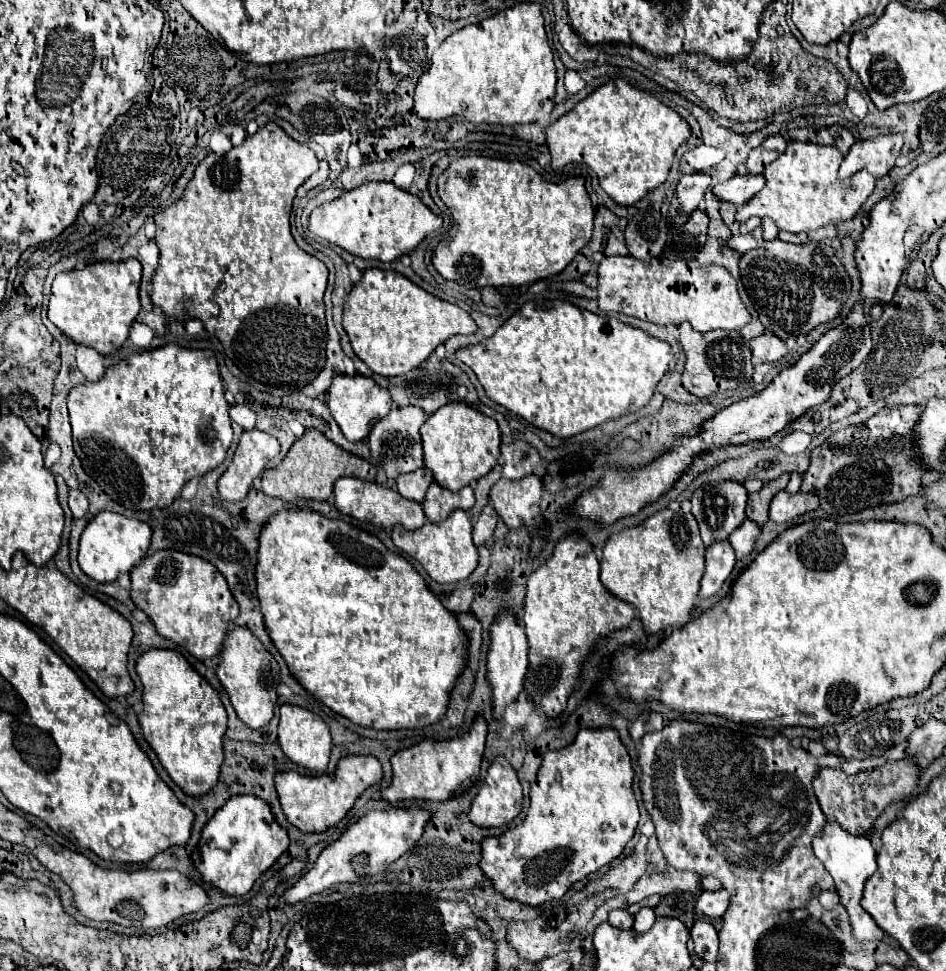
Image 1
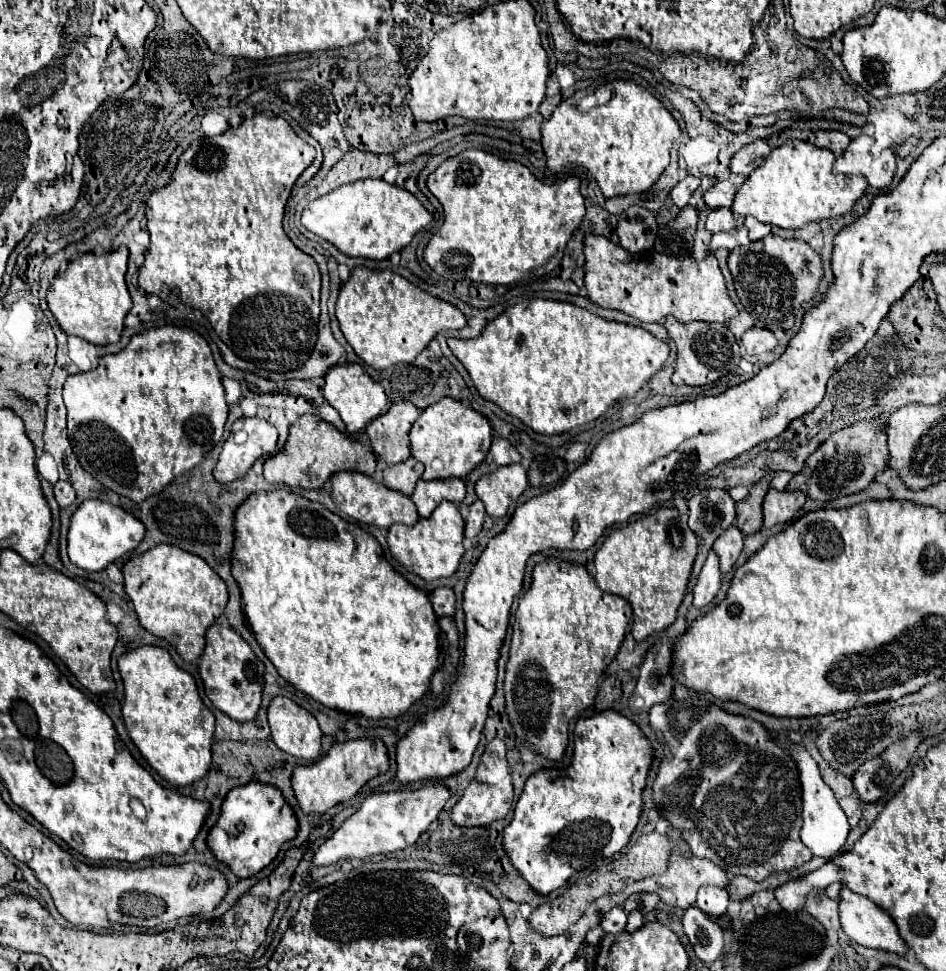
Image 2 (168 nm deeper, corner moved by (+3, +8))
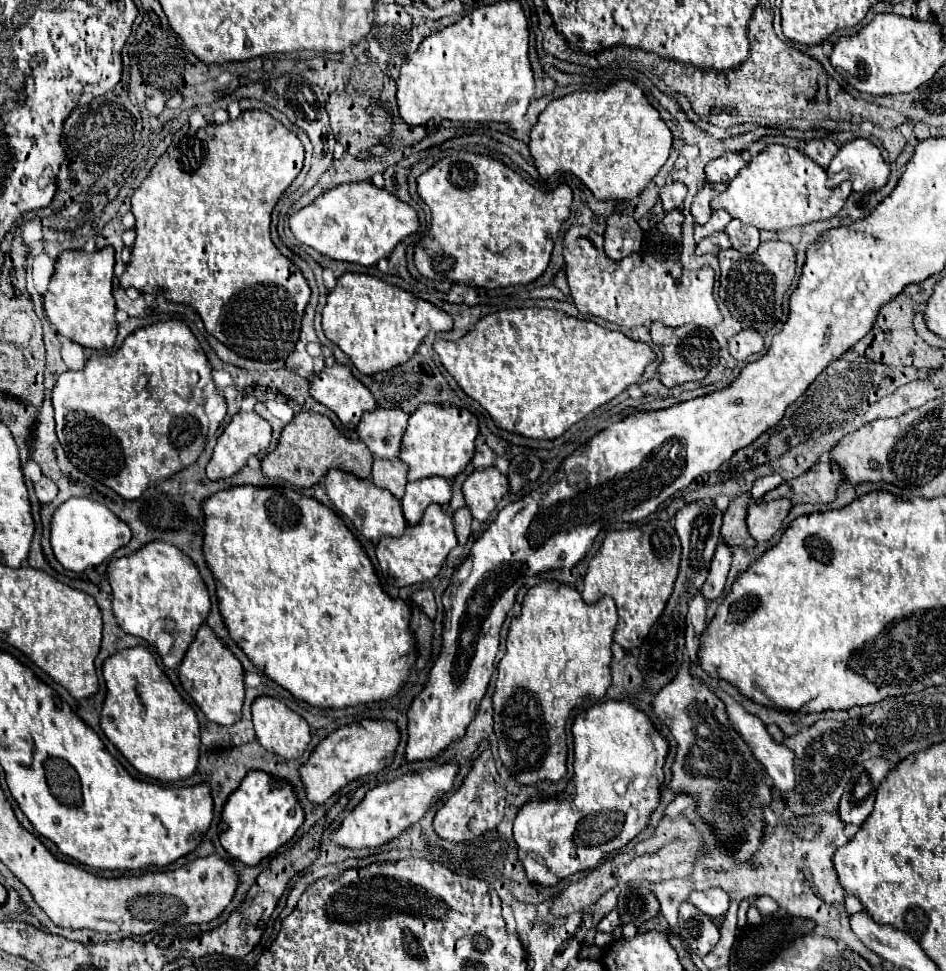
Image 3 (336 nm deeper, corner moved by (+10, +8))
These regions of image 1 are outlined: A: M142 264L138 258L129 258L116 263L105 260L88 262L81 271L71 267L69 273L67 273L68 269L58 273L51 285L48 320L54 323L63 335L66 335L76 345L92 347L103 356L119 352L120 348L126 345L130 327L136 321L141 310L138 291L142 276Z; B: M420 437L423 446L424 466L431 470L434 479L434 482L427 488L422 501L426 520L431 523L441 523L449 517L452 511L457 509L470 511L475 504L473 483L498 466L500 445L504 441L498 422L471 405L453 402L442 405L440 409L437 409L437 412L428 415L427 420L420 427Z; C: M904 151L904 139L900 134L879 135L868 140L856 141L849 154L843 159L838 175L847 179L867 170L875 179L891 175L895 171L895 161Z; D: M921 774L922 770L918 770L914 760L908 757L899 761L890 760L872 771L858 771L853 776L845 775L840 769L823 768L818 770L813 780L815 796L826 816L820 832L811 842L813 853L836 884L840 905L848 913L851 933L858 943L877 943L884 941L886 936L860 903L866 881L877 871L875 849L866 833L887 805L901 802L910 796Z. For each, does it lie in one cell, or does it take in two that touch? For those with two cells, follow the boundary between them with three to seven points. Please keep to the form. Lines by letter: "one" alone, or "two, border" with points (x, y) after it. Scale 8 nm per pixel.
A: one
B: two, border (434, 482), (454, 491), (463, 486), (472, 485)
C: one
D: two, border (826, 818), (834, 820), (853, 834), (866, 835)

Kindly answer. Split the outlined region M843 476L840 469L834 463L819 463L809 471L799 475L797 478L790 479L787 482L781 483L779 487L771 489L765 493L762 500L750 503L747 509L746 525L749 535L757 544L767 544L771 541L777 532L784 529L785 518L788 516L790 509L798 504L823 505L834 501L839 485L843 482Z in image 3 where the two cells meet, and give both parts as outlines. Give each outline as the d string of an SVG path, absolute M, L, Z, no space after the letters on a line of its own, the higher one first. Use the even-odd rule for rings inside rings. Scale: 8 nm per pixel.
M817 462L806 473L765 493L762 500L768 502L786 498L793 502L793 506L801 503L821 506L835 500L838 487L843 481L837 465Z
M786 498L750 503L746 517L749 535L757 544L767 544L777 532L784 529L785 518L792 506L793 502Z

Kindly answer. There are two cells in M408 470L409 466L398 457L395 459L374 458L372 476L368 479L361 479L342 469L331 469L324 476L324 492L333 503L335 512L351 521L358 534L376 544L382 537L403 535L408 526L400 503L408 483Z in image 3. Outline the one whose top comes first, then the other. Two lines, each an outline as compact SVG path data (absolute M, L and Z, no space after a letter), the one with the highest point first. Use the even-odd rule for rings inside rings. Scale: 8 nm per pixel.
M374 458L372 464L372 476L374 485L382 489L387 489L392 496L401 500L405 494L407 485L407 471L409 466L401 459L381 459Z
M331 469L324 476L323 486L335 512L351 521L357 533L374 544L382 537L399 537L405 532L408 524L405 522L400 500L392 496L387 489L374 485L371 478L361 479L342 469Z

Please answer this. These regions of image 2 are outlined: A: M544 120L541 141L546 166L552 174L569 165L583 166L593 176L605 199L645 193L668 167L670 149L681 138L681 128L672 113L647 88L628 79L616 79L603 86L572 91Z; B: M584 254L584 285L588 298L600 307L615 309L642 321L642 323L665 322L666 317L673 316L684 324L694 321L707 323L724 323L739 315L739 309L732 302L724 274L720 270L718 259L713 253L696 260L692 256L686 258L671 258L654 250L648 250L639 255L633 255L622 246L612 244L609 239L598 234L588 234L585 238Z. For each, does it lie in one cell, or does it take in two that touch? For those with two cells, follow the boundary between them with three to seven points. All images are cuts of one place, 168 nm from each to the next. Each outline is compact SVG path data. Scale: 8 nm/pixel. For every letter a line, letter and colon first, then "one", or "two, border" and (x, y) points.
A: one
B: one

